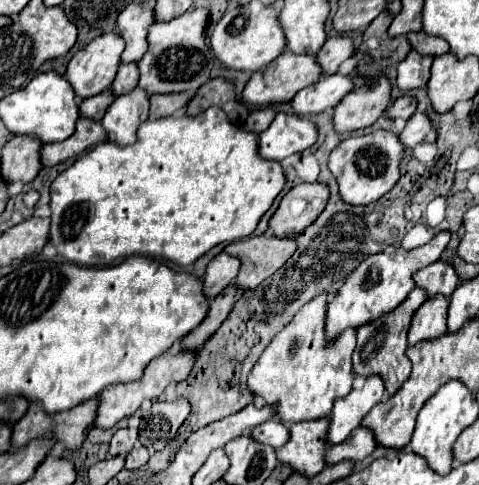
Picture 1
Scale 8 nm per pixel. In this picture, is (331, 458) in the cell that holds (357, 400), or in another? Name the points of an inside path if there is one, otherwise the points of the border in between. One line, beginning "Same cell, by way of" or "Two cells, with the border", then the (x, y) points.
Two cells, with the border (331, 445), (337, 445), (338, 443), (345, 441), (352, 434), (352, 431), (355, 431), (359, 426), (361, 426)

